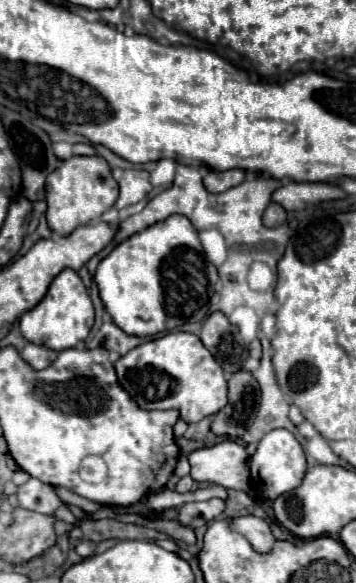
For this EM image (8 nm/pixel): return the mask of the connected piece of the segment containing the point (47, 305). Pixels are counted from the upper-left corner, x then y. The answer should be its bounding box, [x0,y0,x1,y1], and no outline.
[19,269,95,351]

